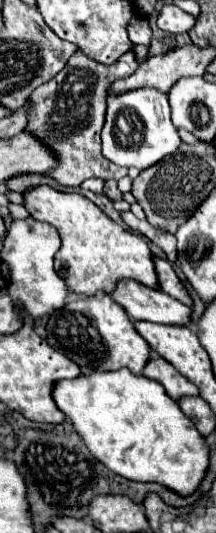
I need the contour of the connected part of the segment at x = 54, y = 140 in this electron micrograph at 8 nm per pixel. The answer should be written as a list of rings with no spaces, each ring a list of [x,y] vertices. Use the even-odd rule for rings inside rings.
[[[80,49],[70,57],[66,63],[66,69],[58,73],[52,81],[40,85],[30,95],[32,109],[28,119],[28,131],[36,133],[58,157],[58,167],[48,171],[58,183],[68,187],[78,187],[88,177],[100,177],[100,179],[122,179],[128,175],[126,167],[118,167],[106,157],[102,157],[102,141],[100,131],[104,125],[104,113],[106,113],[106,89],[112,81],[122,79],[130,73],[134,73],[138,67],[134,53],[124,53],[114,65],[102,65],[90,57],[86,57]]]

